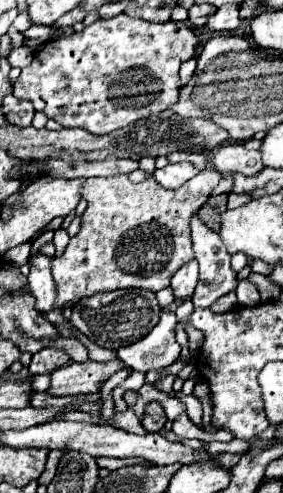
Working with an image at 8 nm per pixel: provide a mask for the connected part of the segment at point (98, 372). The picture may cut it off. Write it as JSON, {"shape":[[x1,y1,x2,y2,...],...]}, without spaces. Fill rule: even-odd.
{"shape":[[121,360,111,362,73,362,65,368,51,372,51,386,47,390,49,396,73,396,83,392,97,392,97,384,111,374,115,374,123,366]]}

